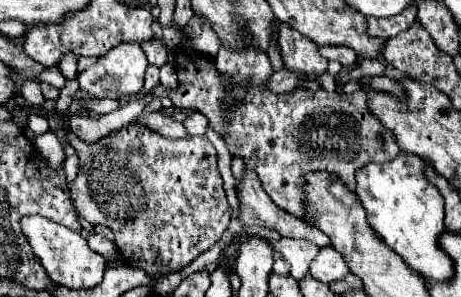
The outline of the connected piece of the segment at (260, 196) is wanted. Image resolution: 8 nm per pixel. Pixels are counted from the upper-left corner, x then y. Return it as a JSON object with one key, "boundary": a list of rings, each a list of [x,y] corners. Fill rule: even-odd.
{"boundary":[[[244,169],[242,179],[236,183],[236,195],[240,201],[238,219],[242,225],[262,225],[268,229],[276,229],[282,237],[306,239],[316,243],[318,247],[330,245],[328,237],[324,237],[322,231],[310,227],[298,217],[292,217],[292,213],[274,205],[264,189],[260,189],[260,181],[256,181],[256,175],[248,173],[248,169]]]}

